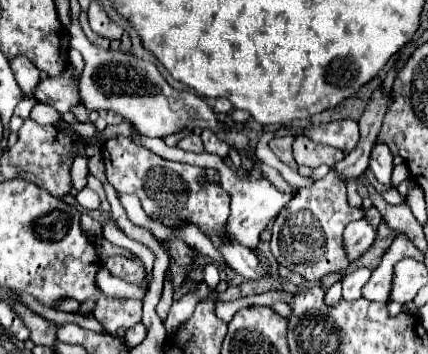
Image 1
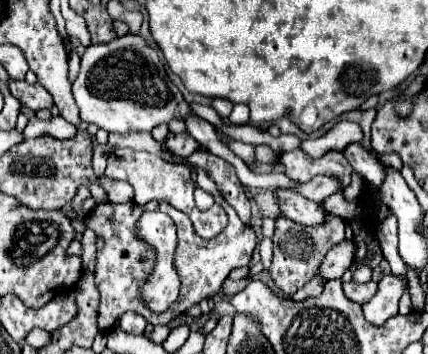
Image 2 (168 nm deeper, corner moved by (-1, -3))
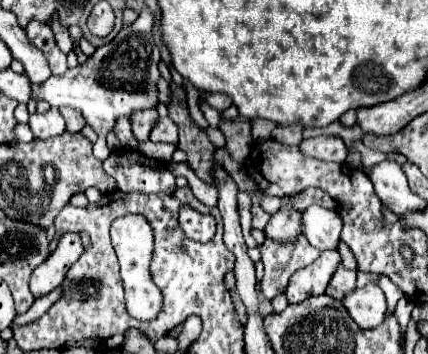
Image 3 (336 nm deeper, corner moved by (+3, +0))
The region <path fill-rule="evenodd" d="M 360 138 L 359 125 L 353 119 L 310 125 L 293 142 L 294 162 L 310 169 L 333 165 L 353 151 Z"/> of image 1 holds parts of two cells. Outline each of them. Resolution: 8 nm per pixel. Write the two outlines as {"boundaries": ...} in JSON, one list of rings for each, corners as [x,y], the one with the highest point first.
{"boundaries":[[[[353,119],[334,120],[323,125],[310,125],[302,135],[314,143],[323,143],[348,154],[353,151],[360,138],[359,125]]],[[[298,134],[293,142],[293,156],[298,166],[305,165],[314,169],[319,165],[329,165],[332,168],[345,157],[345,154],[335,147],[329,147],[323,143],[316,144],[302,134]]]]}

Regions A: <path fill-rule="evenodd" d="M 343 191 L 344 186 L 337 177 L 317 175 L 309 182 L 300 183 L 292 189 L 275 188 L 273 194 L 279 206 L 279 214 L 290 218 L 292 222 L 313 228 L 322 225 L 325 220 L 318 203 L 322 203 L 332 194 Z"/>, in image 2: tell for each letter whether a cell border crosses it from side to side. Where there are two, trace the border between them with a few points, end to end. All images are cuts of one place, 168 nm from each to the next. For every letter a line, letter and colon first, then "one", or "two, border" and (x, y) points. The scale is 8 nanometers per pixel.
A: two, border (291, 190), (295, 190), (317, 203)

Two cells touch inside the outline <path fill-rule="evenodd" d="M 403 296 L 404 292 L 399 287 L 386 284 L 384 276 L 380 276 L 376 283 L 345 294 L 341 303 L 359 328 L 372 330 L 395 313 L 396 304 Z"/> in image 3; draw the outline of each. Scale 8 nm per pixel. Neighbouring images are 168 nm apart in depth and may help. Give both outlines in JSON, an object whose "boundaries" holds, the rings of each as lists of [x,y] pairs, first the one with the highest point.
{"boundaries":[[[[380,276],[377,280],[376,284],[383,291],[385,295],[387,310],[386,310],[386,318],[395,313],[396,304],[400,299],[402,299],[404,292],[399,289],[395,284],[386,284],[386,280],[384,280],[384,276]]],[[[375,282],[345,294],[341,300],[355,324],[363,330],[375,329],[386,318],[386,300]]]]}

